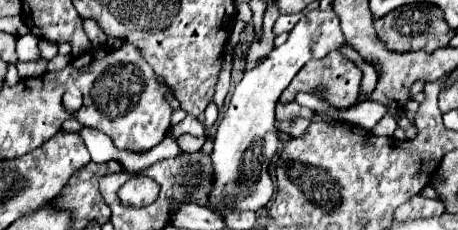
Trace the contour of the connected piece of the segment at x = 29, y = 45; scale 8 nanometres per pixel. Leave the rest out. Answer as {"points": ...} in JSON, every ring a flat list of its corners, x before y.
{"points":[[26,33,26,35,20,35,16,37,16,55,20,61,32,61,32,59,38,59,40,55,36,55,36,35,32,33]]}

